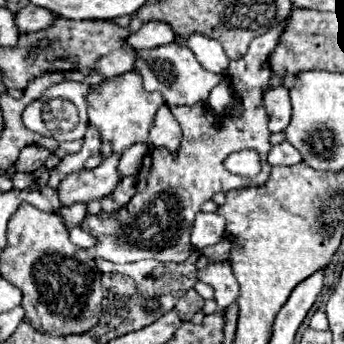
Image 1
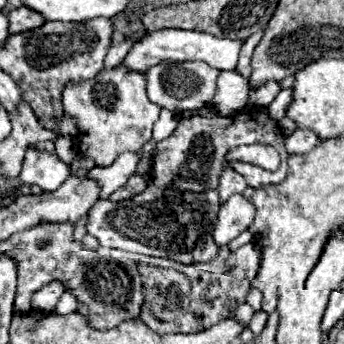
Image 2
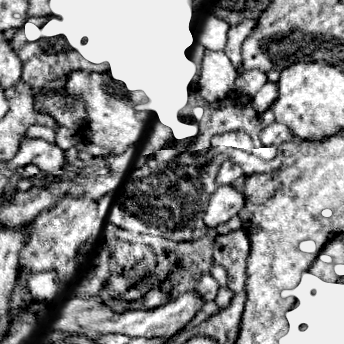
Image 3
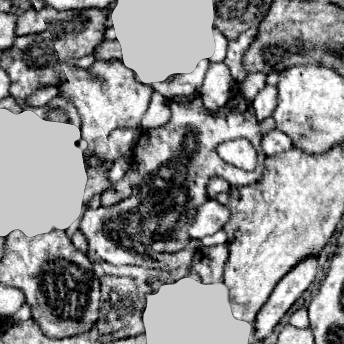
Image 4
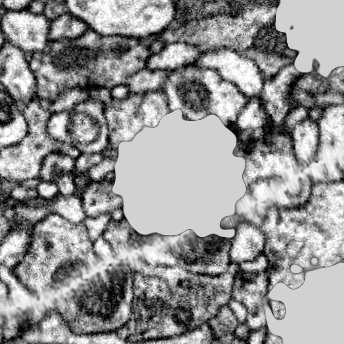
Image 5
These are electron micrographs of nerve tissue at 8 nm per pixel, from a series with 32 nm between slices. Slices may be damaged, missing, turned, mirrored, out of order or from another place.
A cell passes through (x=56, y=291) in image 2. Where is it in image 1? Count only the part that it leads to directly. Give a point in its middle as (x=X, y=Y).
(x=4, y=297)

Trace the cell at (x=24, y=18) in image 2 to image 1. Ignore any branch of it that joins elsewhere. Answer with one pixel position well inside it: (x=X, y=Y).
(x=31, y=19)

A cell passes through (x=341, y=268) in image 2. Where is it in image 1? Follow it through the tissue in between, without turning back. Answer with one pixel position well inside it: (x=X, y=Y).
(x=303, y=296)

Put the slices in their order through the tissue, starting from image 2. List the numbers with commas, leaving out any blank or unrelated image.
2, 3, 4, 5, 1

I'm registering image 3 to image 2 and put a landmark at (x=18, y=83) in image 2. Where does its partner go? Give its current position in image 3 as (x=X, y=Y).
(x=24, y=64)

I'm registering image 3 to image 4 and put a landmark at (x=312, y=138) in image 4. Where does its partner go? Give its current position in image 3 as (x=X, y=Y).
(x=311, y=132)

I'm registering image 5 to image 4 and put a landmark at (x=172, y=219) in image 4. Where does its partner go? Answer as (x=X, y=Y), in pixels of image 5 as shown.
(x=213, y=241)

